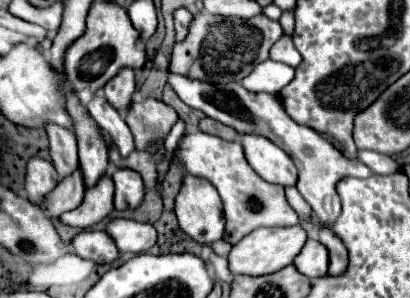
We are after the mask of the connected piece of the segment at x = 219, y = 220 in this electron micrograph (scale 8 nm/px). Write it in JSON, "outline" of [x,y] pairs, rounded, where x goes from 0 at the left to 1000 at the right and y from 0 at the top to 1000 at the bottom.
{"outline":[[[449,584],[429,658],[439,765],[488,819],[517,819],[546,785],[546,725],[527,631],[493,597]]]}

